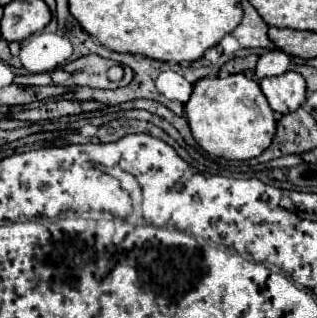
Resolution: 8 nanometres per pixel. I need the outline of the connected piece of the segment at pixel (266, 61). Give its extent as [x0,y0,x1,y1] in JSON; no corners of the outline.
[255,49,291,79]

